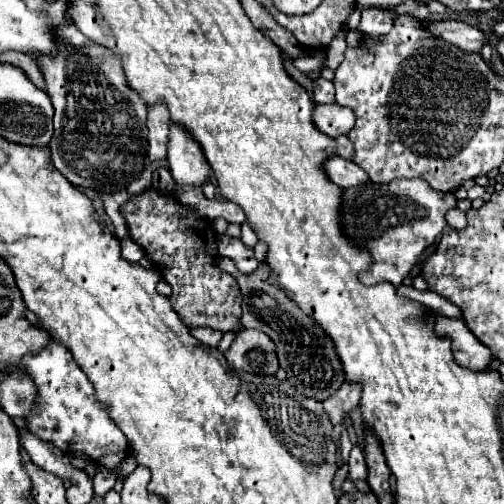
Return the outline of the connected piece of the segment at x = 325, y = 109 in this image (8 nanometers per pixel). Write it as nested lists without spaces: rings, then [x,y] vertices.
[[[318,104],[314,110],[314,124],[332,138],[348,134],[354,128],[354,122],[354,112],[338,104]]]

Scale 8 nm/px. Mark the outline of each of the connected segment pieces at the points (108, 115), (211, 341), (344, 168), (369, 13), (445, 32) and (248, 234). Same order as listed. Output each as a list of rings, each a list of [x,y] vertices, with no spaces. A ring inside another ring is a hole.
[[[62,22],[54,28],[54,46],[56,56],[50,54],[36,54],[38,68],[42,70],[42,76],[46,78],[46,92],[54,104],[54,136],[50,142],[52,162],[54,166],[78,188],[114,194],[124,190],[132,180],[136,180],[146,164],[148,154],[148,126],[146,126],[146,114],[148,108],[140,100],[140,96],[126,84],[124,70],[120,64],[120,58],[110,54],[108,48],[94,44],[88,40],[76,24]]]
[[[192,328],[192,334],[206,346],[218,346],[222,334],[218,330],[210,330],[210,328]]]
[[[334,156],[326,160],[326,174],[334,184],[340,188],[350,188],[350,186],[362,186],[370,182],[370,176],[352,160],[344,160],[340,156]]]
[[[362,10],[362,20],[358,26],[358,32],[366,38],[382,38],[390,32],[392,28],[392,12],[384,12],[384,10]]]
[[[450,20],[450,22],[426,22],[432,30],[432,34],[444,38],[446,42],[470,50],[470,52],[480,52],[486,44],[486,34],[466,22],[460,20]]]
[[[248,221],[241,224],[241,238],[242,242],[247,246],[254,247],[258,241],[255,232],[250,228]]]

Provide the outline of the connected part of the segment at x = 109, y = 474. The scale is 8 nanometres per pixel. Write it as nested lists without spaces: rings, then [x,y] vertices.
[[[100,468],[100,472],[94,477],[94,493],[104,496],[106,492],[111,490],[117,481],[117,475],[111,470]]]

